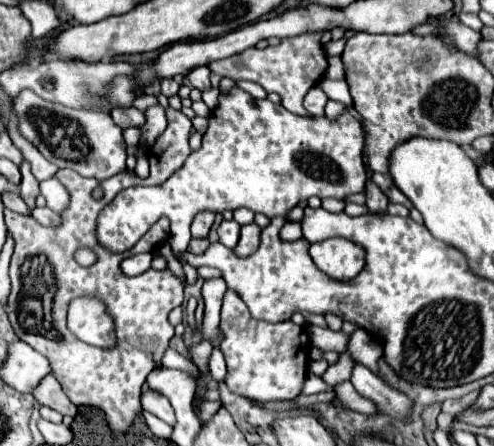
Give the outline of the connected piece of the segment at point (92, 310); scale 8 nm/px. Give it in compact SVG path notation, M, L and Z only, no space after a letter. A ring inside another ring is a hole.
M79 297L71 301L67 313L67 327L71 333L101 349L113 349L115 337L115 323L107 313L107 307L97 297Z

